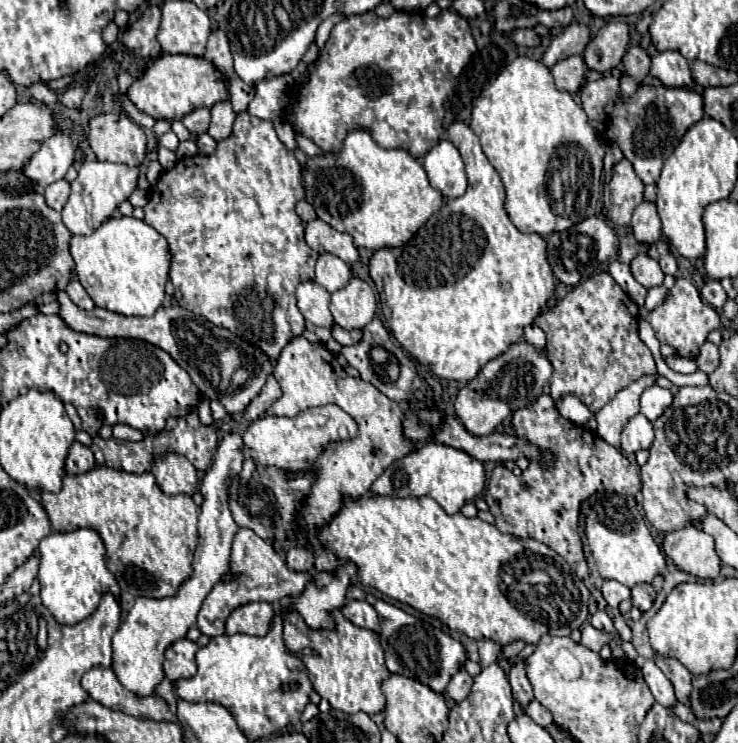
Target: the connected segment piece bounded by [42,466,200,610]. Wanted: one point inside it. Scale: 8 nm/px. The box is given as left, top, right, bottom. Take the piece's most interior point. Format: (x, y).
(150, 538)

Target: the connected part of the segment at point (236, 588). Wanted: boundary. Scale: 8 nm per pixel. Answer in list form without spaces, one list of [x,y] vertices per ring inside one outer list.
[[[240,528],[234,544],[232,544],[232,558],[230,558],[230,572],[232,580],[230,582],[218,582],[212,592],[206,596],[202,602],[202,608],[198,612],[198,630],[210,638],[222,636],[226,618],[230,612],[242,604],[254,602],[254,600],[270,600],[270,604],[278,602],[290,602],[290,598],[298,598],[302,590],[314,580],[310,572],[292,572],[288,570],[286,562],[276,554],[274,546],[258,538],[252,530]]]

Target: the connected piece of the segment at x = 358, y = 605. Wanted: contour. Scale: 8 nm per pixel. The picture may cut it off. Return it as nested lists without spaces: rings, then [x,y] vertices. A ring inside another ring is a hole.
[[[354,600],[354,602],[346,604],[346,606],[342,608],[342,614],[344,614],[350,622],[354,622],[356,626],[360,626],[360,628],[368,628],[368,630],[374,630],[374,632],[380,630],[378,614],[376,614],[374,606],[370,606],[366,600],[362,600],[362,602],[360,602],[360,600]]]

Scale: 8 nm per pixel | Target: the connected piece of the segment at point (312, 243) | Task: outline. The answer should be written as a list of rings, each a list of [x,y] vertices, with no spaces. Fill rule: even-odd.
[[[320,218],[310,220],[306,224],[306,244],[318,254],[330,252],[342,258],[346,264],[358,262],[358,248],[354,246],[350,234],[334,230],[330,224],[326,224]]]

